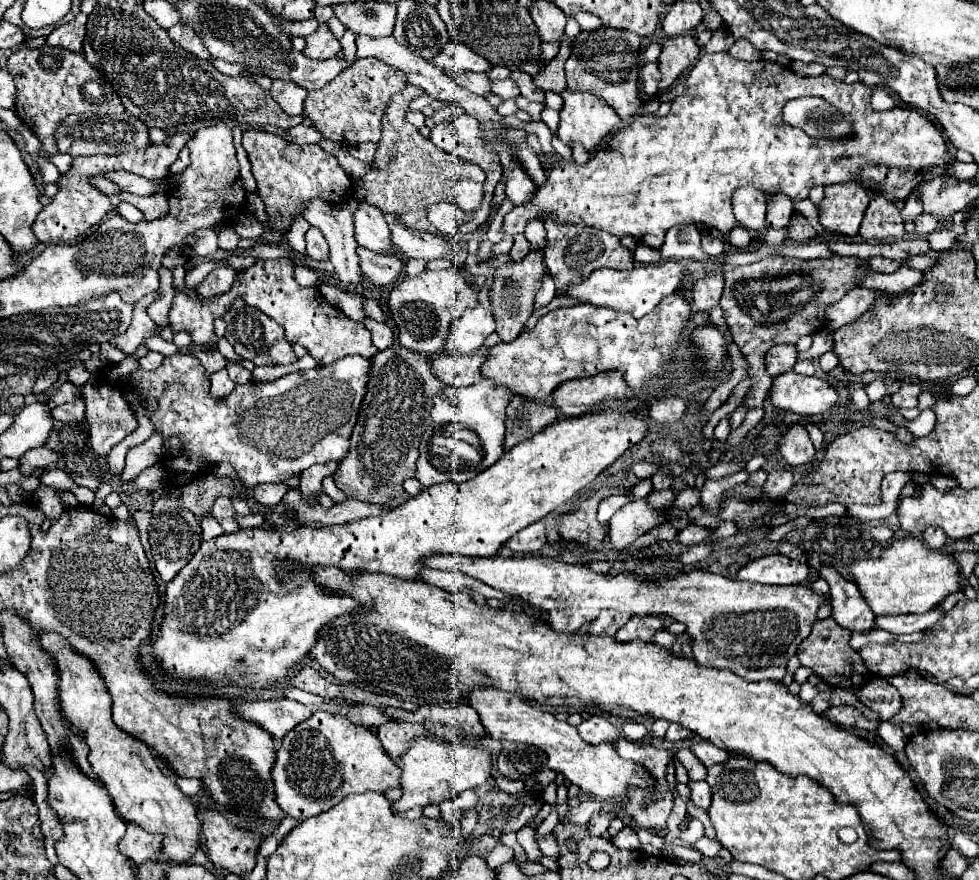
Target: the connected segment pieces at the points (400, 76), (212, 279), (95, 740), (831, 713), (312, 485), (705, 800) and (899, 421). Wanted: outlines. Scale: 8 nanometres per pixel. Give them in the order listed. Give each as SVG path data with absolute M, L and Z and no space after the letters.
M376 57L358 59L346 67L334 81L326 83L318 91L310 91L304 101L304 111L314 121L314 127L336 143L358 145L364 141L380 141L382 135L382 115L390 97L406 87L406 75L392 65Z
M216 268L196 287L196 293L200 299L212 299L216 295L222 295L232 287L234 277L236 277L236 269Z
M42 633L40 643L46 651L54 653L58 661L62 711L72 725L86 735L86 743L90 747L88 761L110 797L114 797L118 815L126 821L138 823L150 833L164 833L162 847L166 857L170 861L188 863L200 843L200 821L192 801L178 789L174 777L166 775L158 767L158 761L146 743L114 725L110 713L112 699L94 665L86 657L74 653L70 645L58 637L58 633Z
M840 705L840 707L830 707L822 713L822 717L826 717L828 721L834 721L834 725L838 725L840 729L866 729L866 731L874 731L876 729L876 721L866 721L864 715L850 705Z
M330 461L330 463L322 463L322 465L312 465L310 469L306 469L300 475L298 491L302 493L302 497L306 499L308 505L318 505L318 499L316 497L324 493L322 491L322 479L334 475L336 469L338 469L338 463L336 461Z
M692 781L690 785L690 797L692 797L692 801L700 807L700 809L708 809L710 807L710 801L712 801L712 793L710 793L710 787L708 787L708 783L706 781Z
M932 409L922 411L914 421L908 421L908 419L904 419L902 415L892 415L892 417L888 417L888 419L894 421L896 425L900 425L900 427L910 429L916 437L924 437L924 435L932 433L934 427L936 427L936 413L934 413Z

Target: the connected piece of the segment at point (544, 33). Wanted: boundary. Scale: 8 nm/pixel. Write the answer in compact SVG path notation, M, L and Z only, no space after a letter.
M536 1L530 7L530 15L538 27L542 41L548 41L548 43L558 41L564 35L566 15L550 1Z

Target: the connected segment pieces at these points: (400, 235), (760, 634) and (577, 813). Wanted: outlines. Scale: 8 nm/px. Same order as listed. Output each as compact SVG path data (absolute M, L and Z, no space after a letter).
M384 215L384 217L392 231L392 243L408 257L416 257L416 259L424 259L424 261L444 259L444 257L450 259L452 247L442 237L410 229L394 215Z
M432 555L424 561L430 569L448 569L448 571L460 571L466 573L494 589L500 589L510 595L518 595L524 601L528 601L532 607L540 609L578 609L586 621L596 619L600 609L616 609L620 613L630 615L668 615L676 621L686 623L688 633L692 635L692 649L694 659L702 667L712 669L730 669L734 675L746 679L746 681L782 681L786 675L786 665L790 657L796 653L798 643L804 641L818 617L818 609L824 601L828 601L822 593L812 591L808 585L758 585L748 581L732 581L722 575L714 575L710 571L694 569L688 573L682 573L670 581L638 581L630 573L620 573L616 577L610 577L606 573L594 573L588 567L580 563L560 563L550 557L540 555L514 555L514 557L464 557L464 555Z
M582 801L578 807L570 807L568 813L566 813L566 823L572 823L572 825L586 825L588 819L592 817L594 811L600 811L602 809L602 803L600 801Z

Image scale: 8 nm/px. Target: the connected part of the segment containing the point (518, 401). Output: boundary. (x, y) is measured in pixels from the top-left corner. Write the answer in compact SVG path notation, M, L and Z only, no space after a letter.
M514 395L506 407L506 449L534 437L558 417L556 407Z

